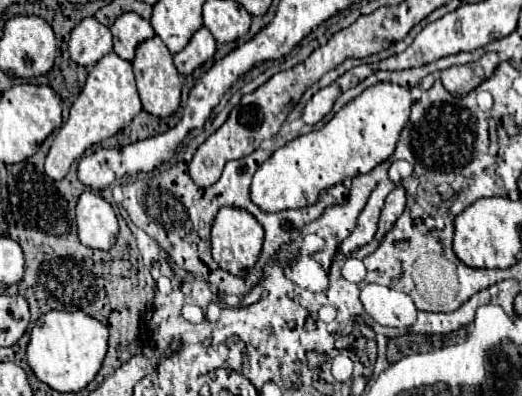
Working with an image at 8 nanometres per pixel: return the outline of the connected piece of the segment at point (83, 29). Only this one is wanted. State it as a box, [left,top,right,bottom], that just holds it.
[70,16,112,66]

